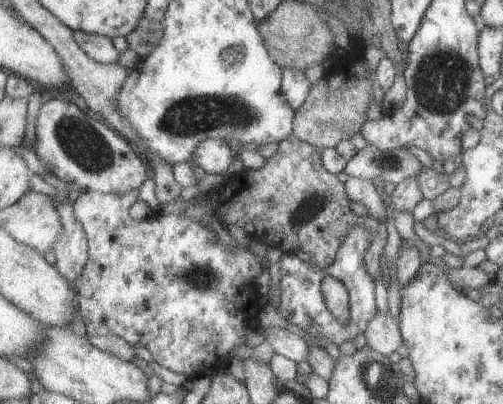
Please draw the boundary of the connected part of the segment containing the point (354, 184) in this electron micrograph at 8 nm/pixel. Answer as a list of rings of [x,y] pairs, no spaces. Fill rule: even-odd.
[[[349,177],[345,183],[348,196],[353,201],[362,203],[367,207],[370,216],[383,222],[387,218],[387,208],[381,199],[380,193],[373,185],[374,182],[368,179]]]

